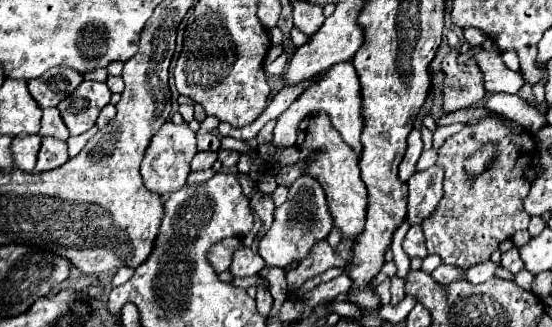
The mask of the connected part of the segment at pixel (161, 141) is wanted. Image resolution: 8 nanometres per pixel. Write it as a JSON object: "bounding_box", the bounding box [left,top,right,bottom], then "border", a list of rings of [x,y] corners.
{"bounding_box":[142,121,196,197],"border":[[[166,121],[150,139],[150,145],[142,159],[142,177],[148,191],[158,193],[160,197],[168,197],[176,189],[186,185],[190,173],[190,161],[196,155],[196,133],[188,127],[188,123],[172,123]]]}

